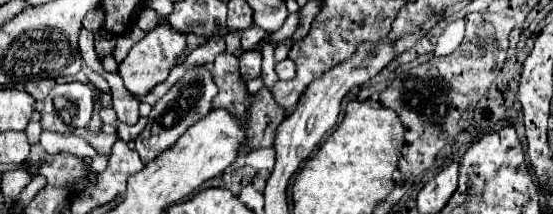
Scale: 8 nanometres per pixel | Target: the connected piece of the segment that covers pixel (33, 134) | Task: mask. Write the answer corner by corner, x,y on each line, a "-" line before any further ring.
35,112
35,116
31,118
31,122
25,128
29,142
39,142
39,134
41,134
41,124
39,124
39,114

